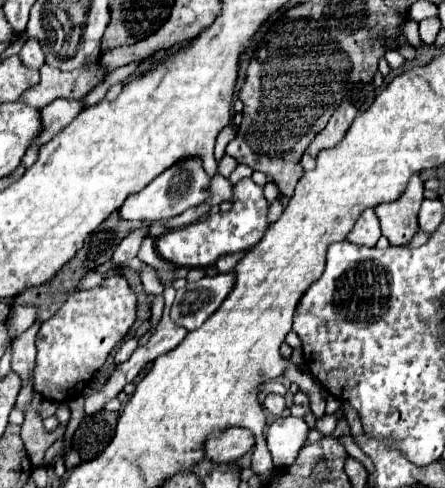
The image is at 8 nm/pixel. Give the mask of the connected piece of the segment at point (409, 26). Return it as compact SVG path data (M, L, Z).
M414 20L404 22L404 24L400 26L400 34L402 34L414 48L418 48L418 46L422 44L422 40L420 40L420 36L418 36L418 24L416 24Z

